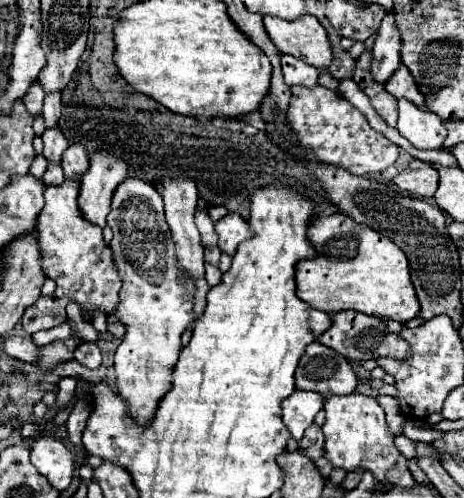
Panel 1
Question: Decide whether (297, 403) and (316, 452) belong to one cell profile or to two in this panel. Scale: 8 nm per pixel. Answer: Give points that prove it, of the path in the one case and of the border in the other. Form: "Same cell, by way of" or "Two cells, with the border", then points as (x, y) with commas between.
Two cells, with the border (298, 441), (300, 441), (304, 437), (305, 431), (314, 423)

